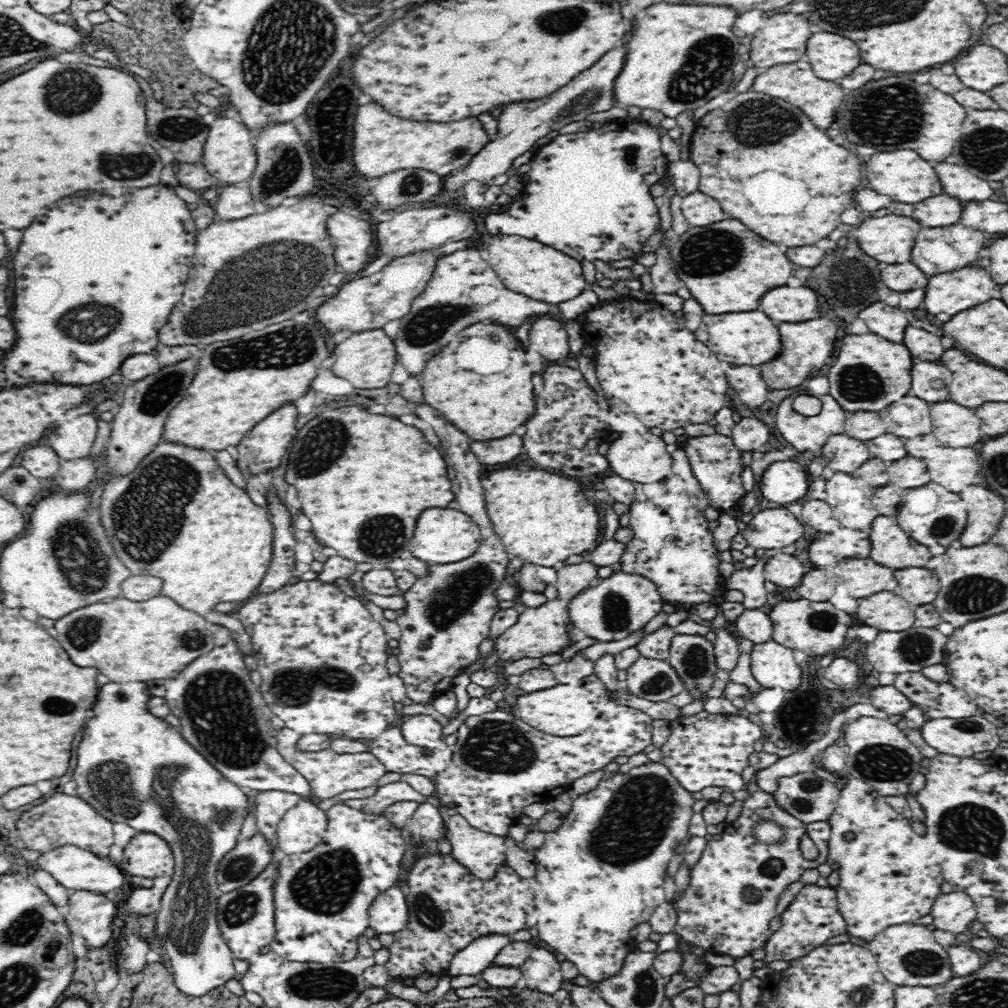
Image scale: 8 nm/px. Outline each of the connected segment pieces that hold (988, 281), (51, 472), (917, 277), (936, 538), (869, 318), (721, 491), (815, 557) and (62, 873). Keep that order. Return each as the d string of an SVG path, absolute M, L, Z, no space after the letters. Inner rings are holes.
M962 268L932 276L926 288L924 306L930 314L958 314L992 298L996 282L982 268Z
M39 443L22 454L21 465L39 479L54 477L61 458L48 444Z
M910 262L906 264L894 264L894 266L886 266L882 270L882 282L890 288L896 290L897 293L908 292L908 290L916 290L916 288L924 288L928 278Z
M928 482L926 486L901 489L902 500L898 506L898 524L900 528L912 536L916 542L924 546L950 546L950 542L958 540L966 528L967 505L959 493L954 493L938 486L936 482Z
M876 302L860 312L860 318L868 324L870 332L877 336L884 336L885 340L902 342L904 330L908 326L906 312L898 308L890 308L882 302Z
M715 432L708 436L685 438L684 450L693 473L707 494L712 507L728 510L747 494L741 479L747 458L734 447L729 436Z
M840 528L834 534L822 534L808 546L810 562L820 566L826 562L840 562L840 558L866 558L870 554L870 540L864 532Z
M64 844L64 846L46 852L46 854L41 854L37 858L37 862L39 869L50 872L62 886L70 889L72 892L90 890L106 894L106 892L110 892L114 888L120 889L128 878L127 874L122 872L120 866L116 865L116 862L112 862L107 856L98 856L73 844Z

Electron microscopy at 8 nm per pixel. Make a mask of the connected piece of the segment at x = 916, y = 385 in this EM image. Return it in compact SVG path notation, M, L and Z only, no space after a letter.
M914 360L914 368L911 372L914 378L911 378L912 386L907 394L921 398L930 404L946 400L949 392L948 382L946 384L940 382L940 376L948 372L946 368L942 368L940 364L936 366L929 361Z

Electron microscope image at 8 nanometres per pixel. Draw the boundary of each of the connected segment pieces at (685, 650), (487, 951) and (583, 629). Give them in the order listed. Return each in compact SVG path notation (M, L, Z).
M675 634L668 661L682 680L684 691L704 704L710 698L706 693L718 683L714 675L720 670L712 638Z
M487 935L475 939L467 944L461 951L458 951L451 960L448 974L460 976L480 976L486 968L493 964L496 955L510 943L508 935Z
M619 571L584 589L570 602L567 614L582 637L593 638L596 642L612 642L624 640L642 630L654 616L660 614L664 604L652 581L644 576Z

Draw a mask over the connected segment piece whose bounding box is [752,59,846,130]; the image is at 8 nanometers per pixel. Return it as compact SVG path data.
M806 59L798 62L788 62L784 64L774 64L764 70L760 70L758 76L754 79L752 90L763 92L774 98L787 100L802 109L808 115L808 118L822 130L826 130L834 118L836 118L836 108L844 100L844 88L837 81L824 80L818 78L813 71L812 65Z

